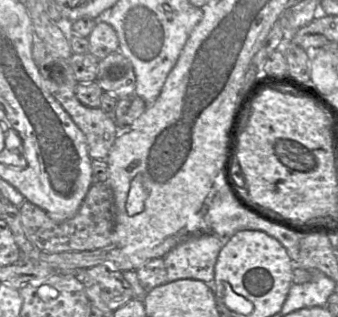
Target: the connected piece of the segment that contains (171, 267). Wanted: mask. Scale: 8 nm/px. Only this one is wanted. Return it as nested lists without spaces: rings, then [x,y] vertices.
[[[202,231],[179,243],[164,257],[167,282],[180,279],[214,281],[215,264],[224,240],[209,231]]]

